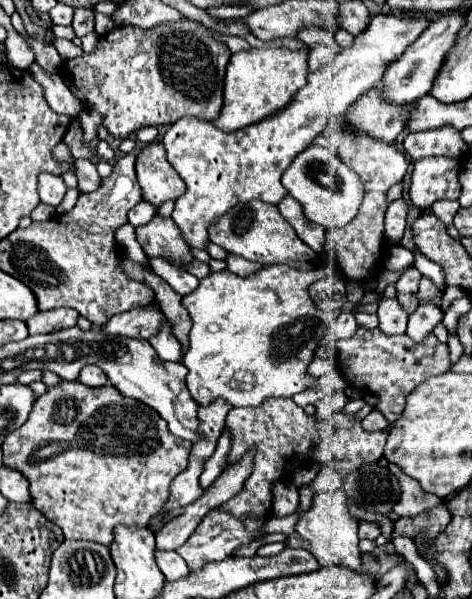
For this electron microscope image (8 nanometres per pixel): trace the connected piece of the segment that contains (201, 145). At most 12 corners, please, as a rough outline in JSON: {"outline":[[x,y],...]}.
{"outline":[[373,16],[281,112],[225,132],[193,116],[163,144],[187,184],[191,248],[237,202],[279,204],[281,174],[379,86],[427,26]]}

